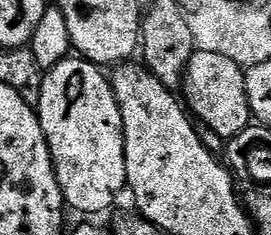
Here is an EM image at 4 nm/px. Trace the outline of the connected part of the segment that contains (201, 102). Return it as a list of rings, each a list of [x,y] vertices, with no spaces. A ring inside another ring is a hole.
[[[193,52],[188,70],[184,72],[182,86],[185,97],[183,100],[191,116],[206,123],[220,137],[227,139],[238,135],[238,131],[242,131],[253,120],[248,106],[244,75],[245,70],[238,63],[234,63],[234,59],[226,59],[226,55]]]

